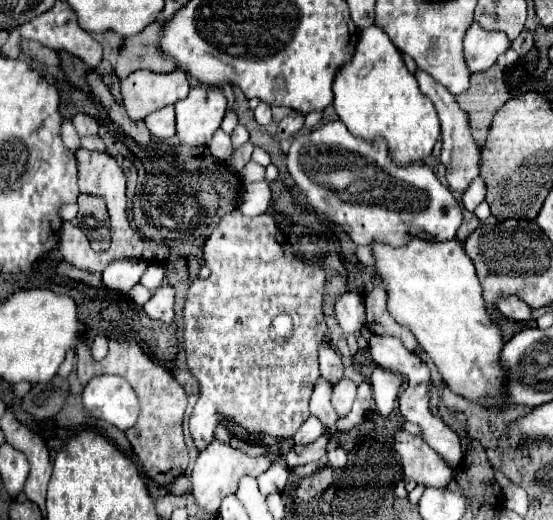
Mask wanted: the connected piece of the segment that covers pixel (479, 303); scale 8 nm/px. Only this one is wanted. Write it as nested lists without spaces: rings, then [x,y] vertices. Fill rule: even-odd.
[[[410,236],[404,246],[372,242],[374,270],[388,292],[388,312],[408,328],[428,358],[438,368],[452,392],[492,406],[504,384],[504,370],[498,362],[502,336],[486,312],[482,288],[472,260],[458,240],[434,242]]]

